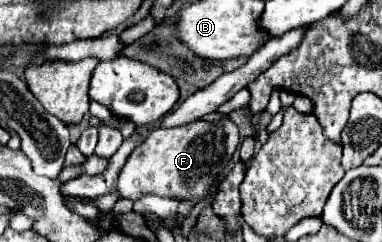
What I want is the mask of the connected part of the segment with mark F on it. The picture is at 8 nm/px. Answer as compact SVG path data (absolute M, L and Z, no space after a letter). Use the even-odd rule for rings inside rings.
M220 119L216 123L194 121L170 129L158 127L128 157L118 175L118 191L130 201L136 201L148 193L156 193L160 197L180 197L186 201L200 197L226 169L238 145L238 127L230 119Z

